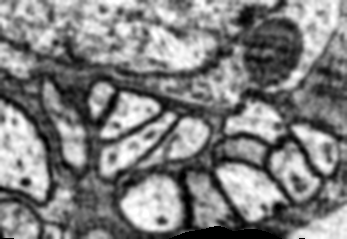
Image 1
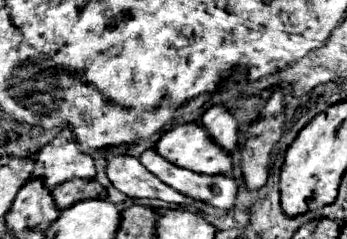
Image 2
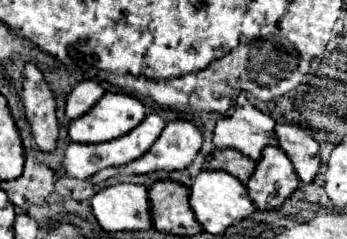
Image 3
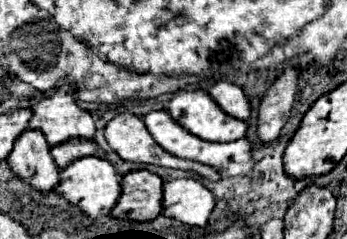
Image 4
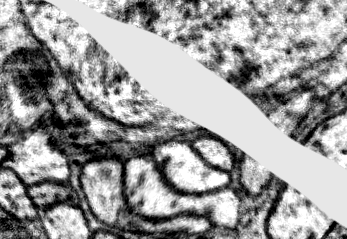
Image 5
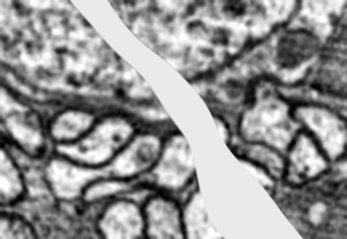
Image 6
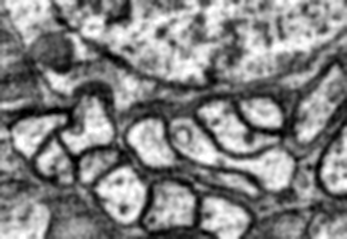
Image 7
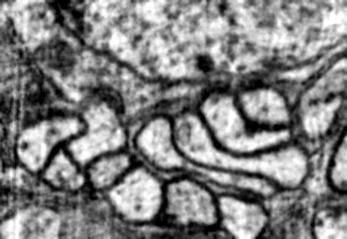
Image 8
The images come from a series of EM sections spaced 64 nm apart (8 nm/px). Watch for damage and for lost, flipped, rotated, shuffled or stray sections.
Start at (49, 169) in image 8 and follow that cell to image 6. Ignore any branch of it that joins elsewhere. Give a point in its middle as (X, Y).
(305, 163)

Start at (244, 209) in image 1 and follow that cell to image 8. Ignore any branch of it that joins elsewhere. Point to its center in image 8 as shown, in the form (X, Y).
(138, 195)

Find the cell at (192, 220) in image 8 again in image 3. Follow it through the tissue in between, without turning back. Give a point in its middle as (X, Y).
(170, 210)

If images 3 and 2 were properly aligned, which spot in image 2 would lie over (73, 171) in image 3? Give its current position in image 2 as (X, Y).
(235, 202)

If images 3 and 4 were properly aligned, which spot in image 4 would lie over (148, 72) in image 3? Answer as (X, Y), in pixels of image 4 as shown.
(161, 69)

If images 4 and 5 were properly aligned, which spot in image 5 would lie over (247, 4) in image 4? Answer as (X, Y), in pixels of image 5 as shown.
(261, 39)

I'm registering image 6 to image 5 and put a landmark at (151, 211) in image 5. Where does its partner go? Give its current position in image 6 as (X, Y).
(128, 175)

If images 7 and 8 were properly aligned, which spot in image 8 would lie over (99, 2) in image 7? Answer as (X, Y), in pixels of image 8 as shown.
(102, 10)

